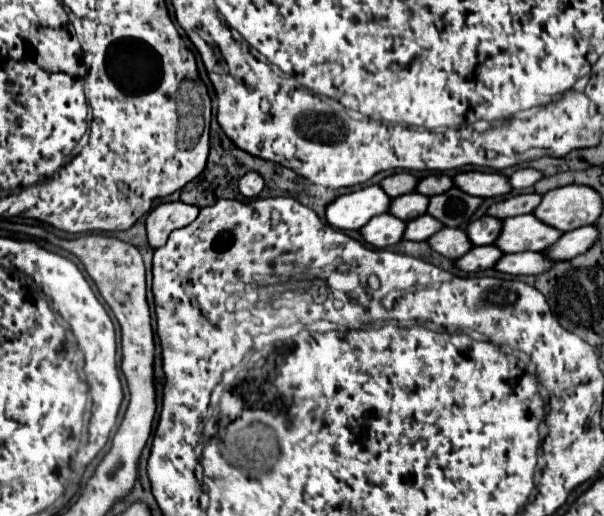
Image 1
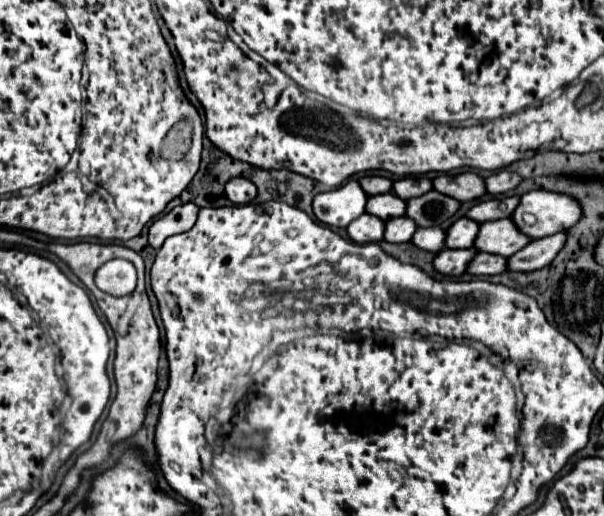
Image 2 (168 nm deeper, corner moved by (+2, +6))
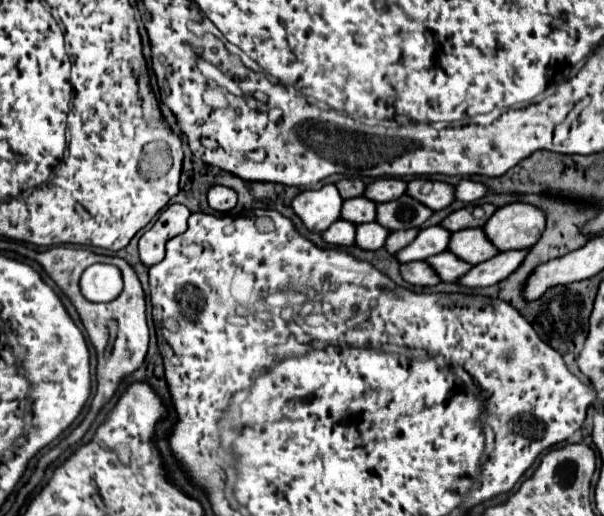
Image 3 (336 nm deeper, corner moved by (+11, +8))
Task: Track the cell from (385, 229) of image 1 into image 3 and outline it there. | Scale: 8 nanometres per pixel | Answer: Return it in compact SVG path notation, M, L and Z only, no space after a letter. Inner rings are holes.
M336 220L326 232L322 232L322 240L330 246L352 246L356 236L356 224L346 220Z

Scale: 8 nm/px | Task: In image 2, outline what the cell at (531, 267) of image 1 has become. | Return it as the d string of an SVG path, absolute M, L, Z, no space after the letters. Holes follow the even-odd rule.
M477 254L473 258L473 262L469 264L467 272L469 274L487 274L487 276L495 276L495 274L501 274L505 272L505 266L507 266L509 258L501 258L497 254Z

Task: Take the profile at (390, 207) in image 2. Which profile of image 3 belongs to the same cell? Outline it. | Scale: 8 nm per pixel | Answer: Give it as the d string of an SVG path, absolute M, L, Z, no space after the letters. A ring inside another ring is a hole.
M364 196L344 200L344 208L340 214L342 220L352 220L352 224L372 222L376 218L376 204Z

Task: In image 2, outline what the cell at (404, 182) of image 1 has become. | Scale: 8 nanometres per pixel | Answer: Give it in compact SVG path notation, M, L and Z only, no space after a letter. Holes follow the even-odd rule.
M365 176L365 178L361 178L359 182L361 182L363 190L365 190L367 194L371 194L371 196L375 196L375 194L385 194L385 192L389 192L391 186L393 186L393 180L385 178L385 176Z

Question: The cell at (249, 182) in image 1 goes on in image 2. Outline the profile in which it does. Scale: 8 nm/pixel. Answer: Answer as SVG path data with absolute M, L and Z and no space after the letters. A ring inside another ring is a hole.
M233 178L227 184L225 194L233 204L249 204L257 196L257 188L247 178Z

